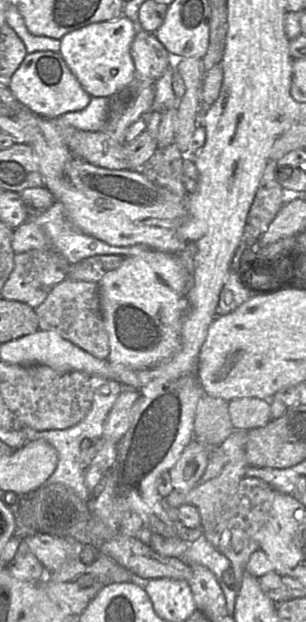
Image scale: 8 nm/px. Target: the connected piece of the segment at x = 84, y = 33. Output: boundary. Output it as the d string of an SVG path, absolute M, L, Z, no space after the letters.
M124 16L92 23L64 35L59 54L90 97L109 97L136 77L131 45L137 31L138 25Z

